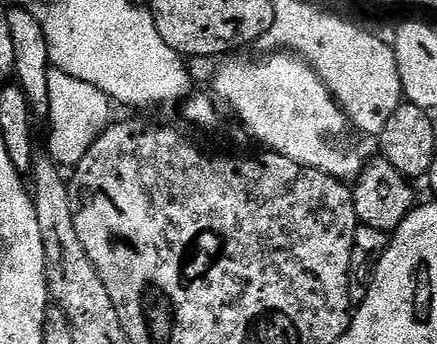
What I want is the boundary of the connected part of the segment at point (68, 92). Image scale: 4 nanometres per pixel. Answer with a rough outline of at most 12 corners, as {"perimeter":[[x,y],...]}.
{"perimeter":[[48,72],[50,159],[84,160],[112,121],[107,94]]}

